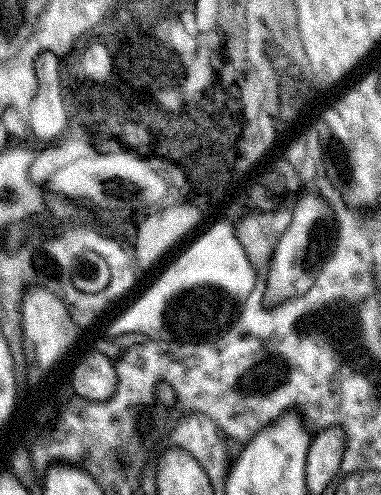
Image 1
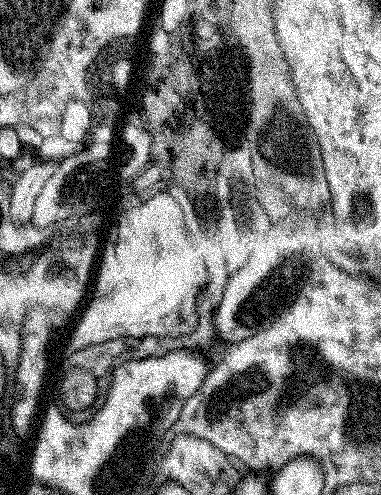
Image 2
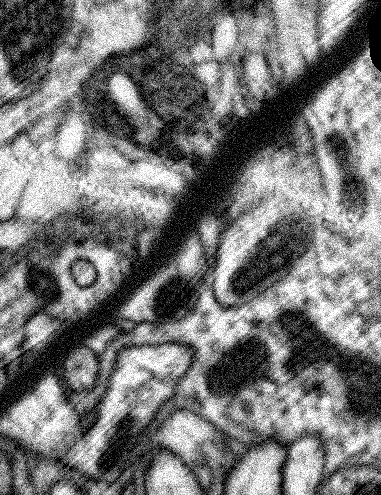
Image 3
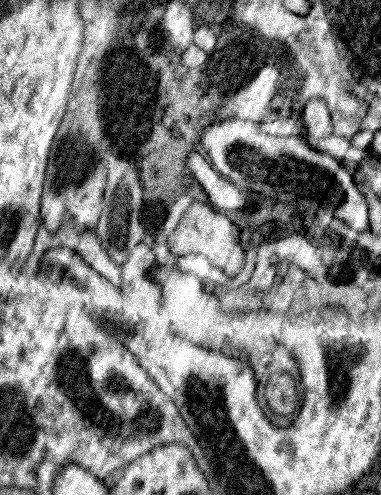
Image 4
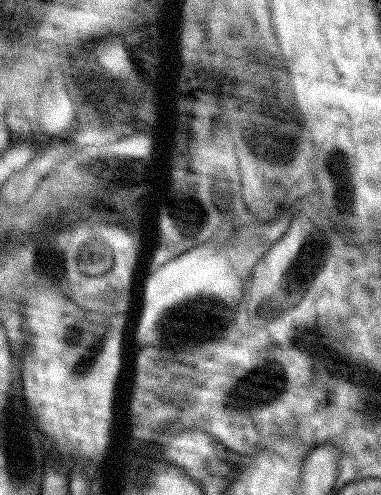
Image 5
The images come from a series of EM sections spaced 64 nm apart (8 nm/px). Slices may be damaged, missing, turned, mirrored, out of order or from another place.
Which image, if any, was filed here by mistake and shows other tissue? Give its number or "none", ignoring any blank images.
none

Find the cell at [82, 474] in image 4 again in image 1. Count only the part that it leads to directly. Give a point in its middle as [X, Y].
[324, 455]

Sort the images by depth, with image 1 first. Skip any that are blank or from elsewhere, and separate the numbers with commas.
1, 5, 3, 2, 4

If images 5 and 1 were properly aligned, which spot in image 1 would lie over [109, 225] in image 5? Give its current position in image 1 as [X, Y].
[102, 240]

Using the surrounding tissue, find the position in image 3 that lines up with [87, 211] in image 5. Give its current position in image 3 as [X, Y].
[72, 220]

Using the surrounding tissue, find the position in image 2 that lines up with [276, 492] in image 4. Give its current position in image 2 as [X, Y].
[85, 487]

